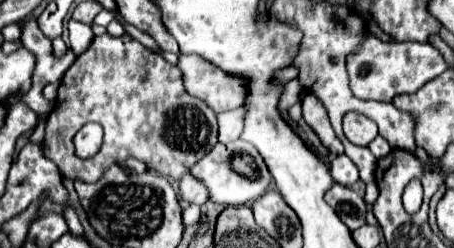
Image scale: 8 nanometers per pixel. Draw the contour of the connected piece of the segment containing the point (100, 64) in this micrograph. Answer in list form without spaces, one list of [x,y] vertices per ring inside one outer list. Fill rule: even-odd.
[[[103,33],[91,41],[89,49],[81,53],[63,75],[57,93],[57,103],[53,107],[53,113],[47,117],[43,143],[45,143],[45,155],[59,165],[61,175],[67,179],[81,179],[93,183],[103,175],[103,171],[109,165],[123,163],[127,157],[135,157],[147,163],[151,171],[163,177],[181,179],[185,173],[191,171],[191,165],[195,165],[195,161],[203,159],[215,147],[217,117],[203,101],[187,93],[187,89],[183,87],[183,77],[179,73],[179,67],[167,63],[159,53],[143,47],[127,33],[121,37],[111,37],[109,33]],[[89,121],[103,125],[105,139],[101,151],[93,159],[83,161],[75,155],[73,137]]]

